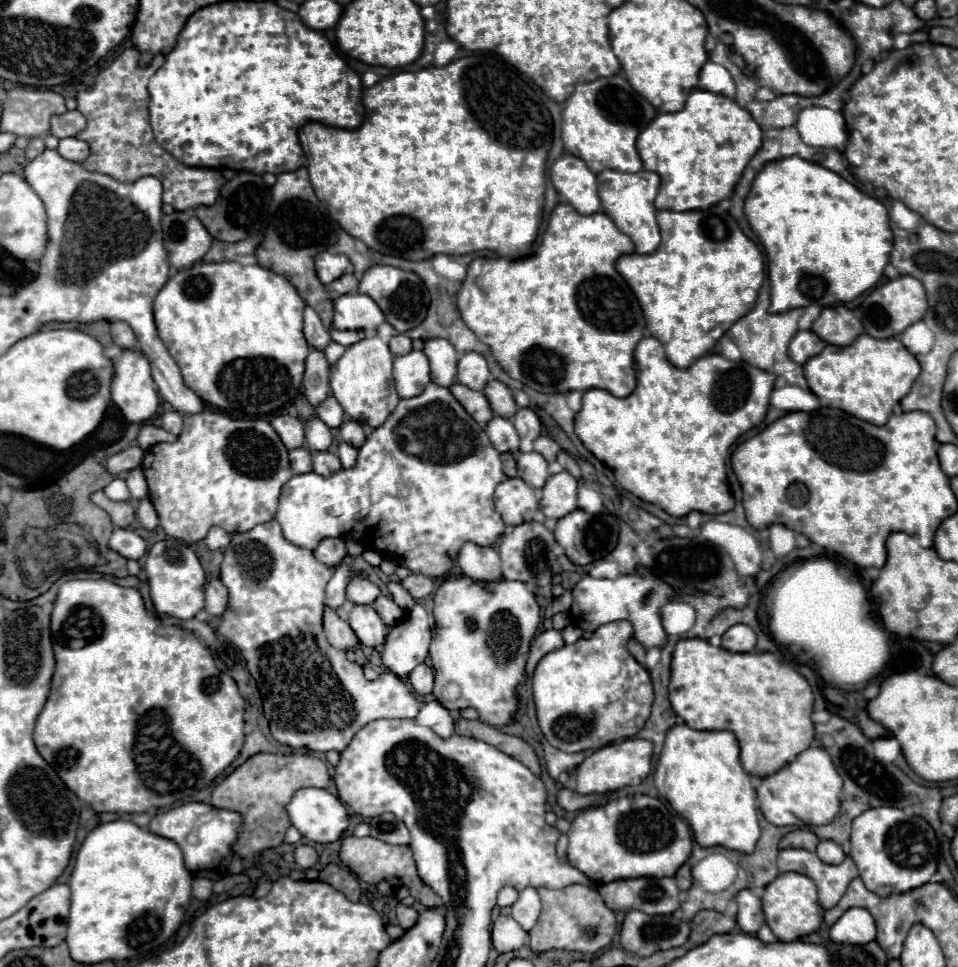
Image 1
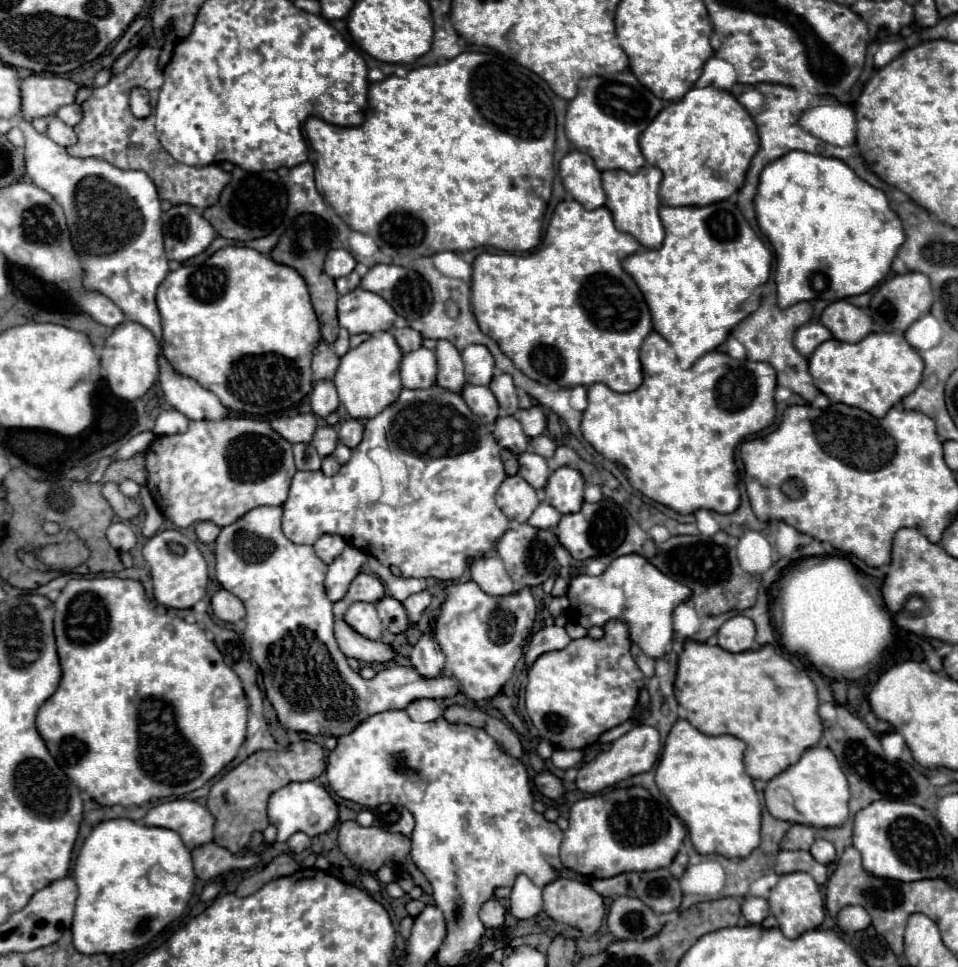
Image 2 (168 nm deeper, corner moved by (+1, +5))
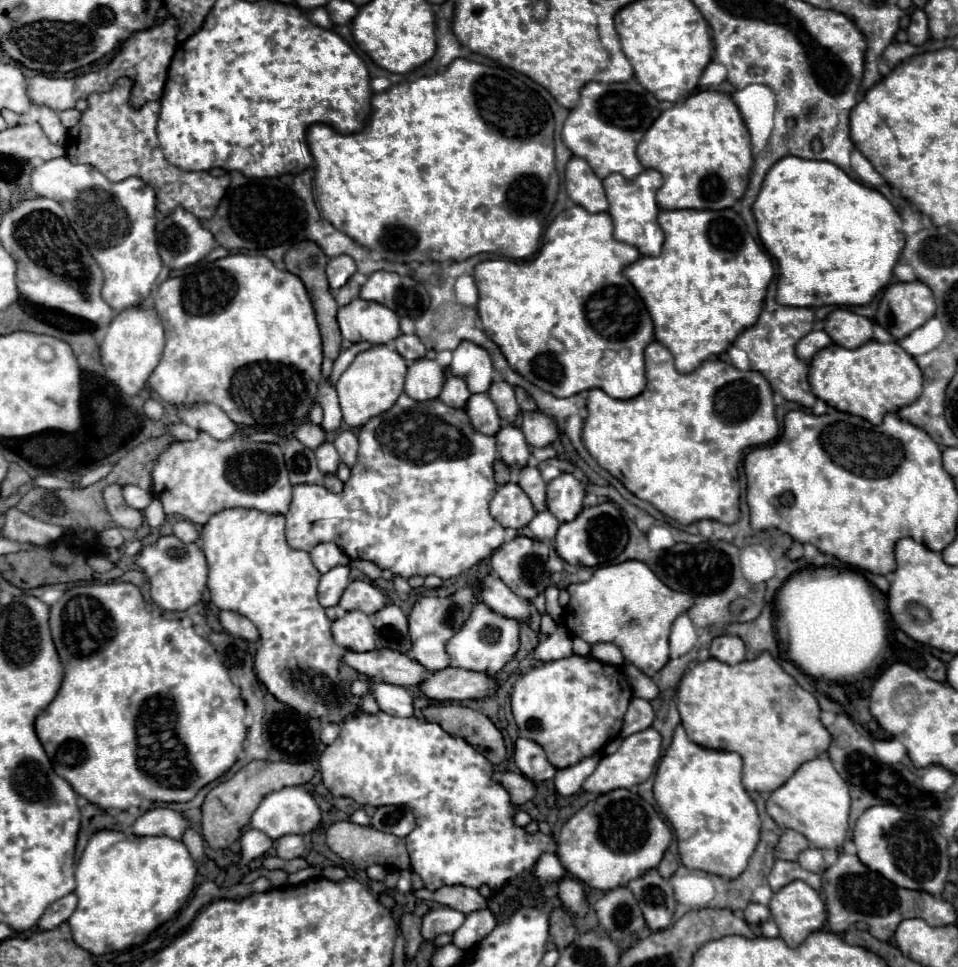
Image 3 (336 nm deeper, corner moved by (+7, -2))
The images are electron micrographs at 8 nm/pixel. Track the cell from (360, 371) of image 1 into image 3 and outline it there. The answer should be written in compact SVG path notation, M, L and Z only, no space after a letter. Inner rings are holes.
M379 344L357 354L357 358L341 374L335 386L343 410L343 422L349 424L351 428L359 428L367 424L373 416L387 412L403 392L405 374L407 374L407 360L387 344Z

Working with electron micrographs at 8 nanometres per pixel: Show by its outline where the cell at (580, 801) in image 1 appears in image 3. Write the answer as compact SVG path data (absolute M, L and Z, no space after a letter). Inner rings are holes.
M493 772L493 780L499 782L511 796L513 806L521 806L535 796L535 786L517 772Z

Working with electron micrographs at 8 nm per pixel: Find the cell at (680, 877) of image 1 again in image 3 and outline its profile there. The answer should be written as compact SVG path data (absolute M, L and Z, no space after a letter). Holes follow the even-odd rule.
M667 852L665 856L663 856L663 860L659 862L659 866L657 866L657 870L661 872L661 876L665 876L665 878L669 878L669 876L673 876L675 874L675 870L677 870L677 860L675 860L675 856L671 854L671 852Z

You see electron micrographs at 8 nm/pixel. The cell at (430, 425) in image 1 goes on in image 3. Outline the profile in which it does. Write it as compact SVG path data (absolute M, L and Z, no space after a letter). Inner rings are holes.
M401 394L399 400L395 402L393 410L387 410L383 416L371 418L361 428L361 432L359 432L359 458L357 458L357 464L351 468L351 478L345 482L345 488L343 488L341 494L333 494L325 486L311 486L311 484L293 486L293 502L291 502L291 508L285 516L287 518L287 544L295 550L309 552L321 542L335 542L349 558L353 558L353 560L361 558L361 560L375 562L379 568L387 568L393 574L399 574L403 578L435 574L435 576L447 580L451 576L459 576L461 572L469 570L471 566L475 566L477 562L487 558L493 550L497 550L503 544L505 528L501 524L497 524L497 520L491 518L491 514L489 514L489 502L497 492L497 484L493 480L493 462L495 462L495 458L497 458L495 436L485 436L485 434L477 432L471 426L469 416L465 414L465 410L449 408L447 404L443 404L437 398L427 400L427 402L417 402L417 400L411 400L407 394Z

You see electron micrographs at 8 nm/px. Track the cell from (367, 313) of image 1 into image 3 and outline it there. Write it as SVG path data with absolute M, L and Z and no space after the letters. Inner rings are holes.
M361 298L341 306L337 322L343 338L351 342L367 340L371 344L387 344L401 334L399 316L393 310Z

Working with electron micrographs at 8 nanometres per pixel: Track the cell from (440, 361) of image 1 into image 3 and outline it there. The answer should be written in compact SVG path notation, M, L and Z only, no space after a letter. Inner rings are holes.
M447 368L447 380L445 380L445 386L443 386L439 398L441 398L445 404L449 404L451 408L465 408L469 396L471 396L471 392L469 392L465 380L453 376L453 374L449 372L449 368Z

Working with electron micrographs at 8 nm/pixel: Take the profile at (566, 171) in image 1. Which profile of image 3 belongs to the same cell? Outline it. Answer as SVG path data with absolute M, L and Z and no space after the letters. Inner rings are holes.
M571 158L565 168L565 188L569 198L589 212L605 212L609 208L603 182L581 158Z

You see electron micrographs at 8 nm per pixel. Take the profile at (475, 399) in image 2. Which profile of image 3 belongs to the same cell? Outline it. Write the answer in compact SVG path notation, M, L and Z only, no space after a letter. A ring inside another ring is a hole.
M473 394L465 410L467 410L469 420L473 420L473 428L477 428L477 432L495 436L501 430L501 418L489 394Z

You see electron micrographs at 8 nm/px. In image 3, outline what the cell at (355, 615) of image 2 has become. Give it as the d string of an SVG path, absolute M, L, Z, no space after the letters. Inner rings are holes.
M347 612L331 626L335 642L351 652L375 650L375 628L365 612Z

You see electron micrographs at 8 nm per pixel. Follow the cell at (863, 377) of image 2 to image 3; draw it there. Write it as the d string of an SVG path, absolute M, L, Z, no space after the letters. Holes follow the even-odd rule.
M871 340L855 350L831 344L829 348L817 352L817 356L811 360L809 384L813 394L825 400L829 406L861 416L871 424L881 424L885 414L897 412L899 408L917 400L921 394L923 376L913 356L909 356L897 342L883 344Z

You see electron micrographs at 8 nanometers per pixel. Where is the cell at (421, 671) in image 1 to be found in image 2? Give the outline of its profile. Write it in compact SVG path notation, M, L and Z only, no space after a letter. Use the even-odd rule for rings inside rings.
M423 633L423 637L413 645L413 651L411 651L409 659L411 659L413 669L421 677L427 677L427 679L439 677L441 669L443 669L443 663L445 663L443 653L435 645L433 637L427 635L427 633Z

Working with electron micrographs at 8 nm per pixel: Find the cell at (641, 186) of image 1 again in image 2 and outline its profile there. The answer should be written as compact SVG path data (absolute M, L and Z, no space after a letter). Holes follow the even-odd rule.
M643 165L637 173L627 171L603 171L603 191L607 195L605 207L611 211L615 227L623 233L631 233L643 247L659 249L663 243L663 225L659 219L659 183L661 183L661 169L653 165Z

